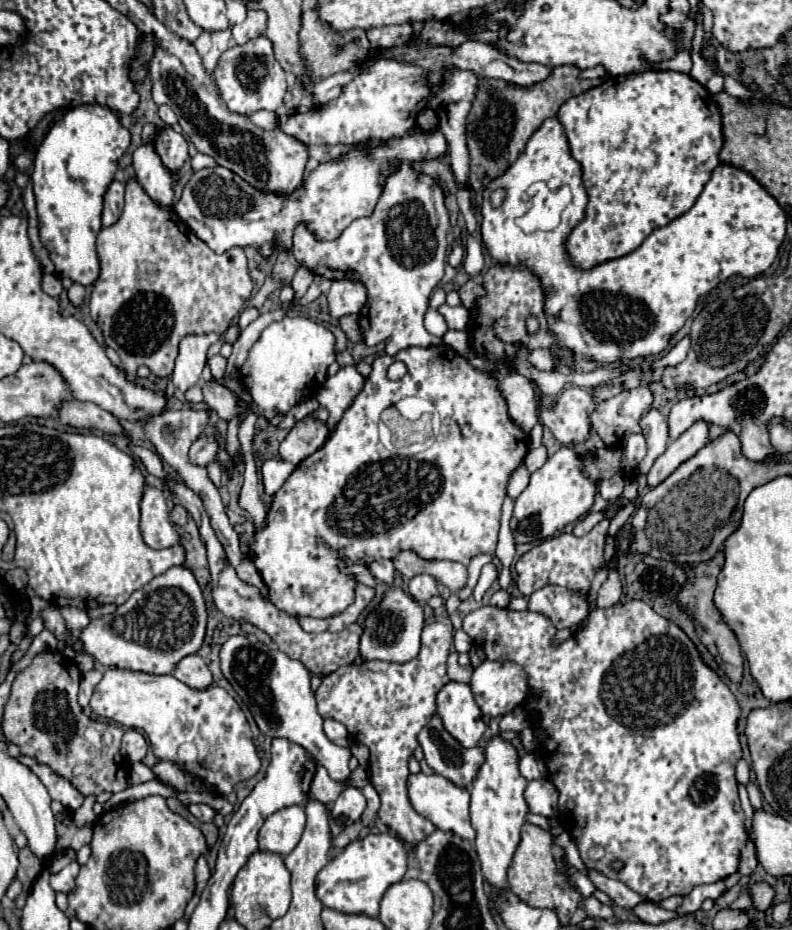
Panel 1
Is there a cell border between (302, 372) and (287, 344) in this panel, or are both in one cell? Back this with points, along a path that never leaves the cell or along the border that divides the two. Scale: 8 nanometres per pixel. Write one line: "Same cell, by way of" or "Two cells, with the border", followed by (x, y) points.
Same cell, by way of (296, 358)

